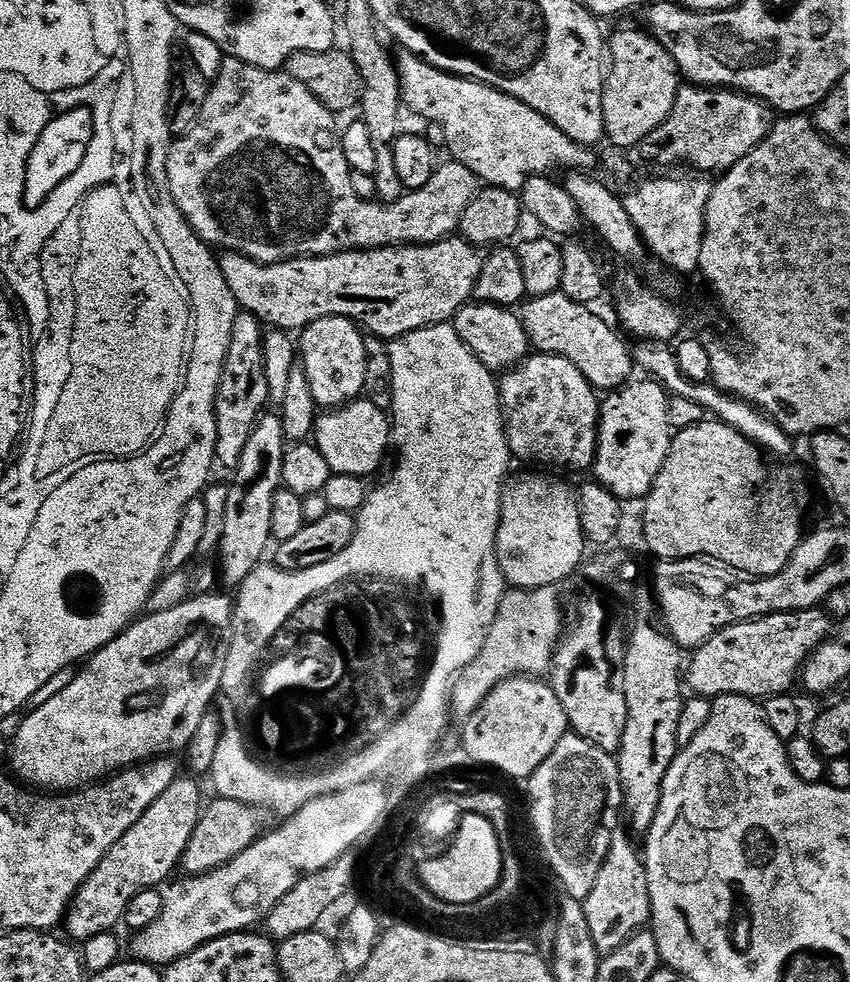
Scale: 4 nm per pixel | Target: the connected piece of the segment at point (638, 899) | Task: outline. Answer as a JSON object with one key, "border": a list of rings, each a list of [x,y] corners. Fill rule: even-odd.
{"border":[[[613,831],[608,853],[594,881],[594,890],[590,890],[582,902],[586,910],[586,922],[590,922],[590,938],[601,954],[618,950],[622,942],[641,931],[652,919],[644,857],[637,845],[636,848],[632,845],[633,837],[627,831],[624,832]]]}

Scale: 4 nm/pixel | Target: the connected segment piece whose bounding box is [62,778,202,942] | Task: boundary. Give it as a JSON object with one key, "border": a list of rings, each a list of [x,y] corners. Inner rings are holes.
{"border":[[[173,780],[153,802],[150,810],[146,810],[146,814],[142,814],[142,818],[138,818],[138,822],[134,822],[134,826],[130,826],[130,830],[126,830],[126,834],[122,834],[114,846],[110,846],[96,869],[72,895],[72,902],[62,920],[63,927],[68,927],[69,934],[73,936],[71,939],[85,942],[95,935],[113,931],[115,924],[123,921],[126,906],[136,894],[159,889],[169,879],[167,876],[175,866],[177,868],[181,863],[201,811],[199,786],[192,780]]]}

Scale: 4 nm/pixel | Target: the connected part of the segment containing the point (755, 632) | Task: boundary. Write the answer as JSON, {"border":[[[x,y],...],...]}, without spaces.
{"border":[[[821,612],[770,614],[718,630],[691,653],[692,661],[686,664],[687,691],[707,698],[751,696],[757,702],[769,696],[785,695],[791,689],[788,687],[797,683],[809,654],[828,636],[829,617]]]}

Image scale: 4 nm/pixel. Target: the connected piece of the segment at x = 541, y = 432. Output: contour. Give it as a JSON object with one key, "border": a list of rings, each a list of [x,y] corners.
{"border":[[[536,352],[524,357],[521,364],[508,369],[498,380],[500,413],[504,415],[504,434],[508,451],[513,457],[525,460],[525,465],[541,464],[541,469],[569,468],[572,472],[591,469],[596,457],[596,426],[600,421],[601,401],[597,389],[592,387],[574,362],[564,356]]]}

